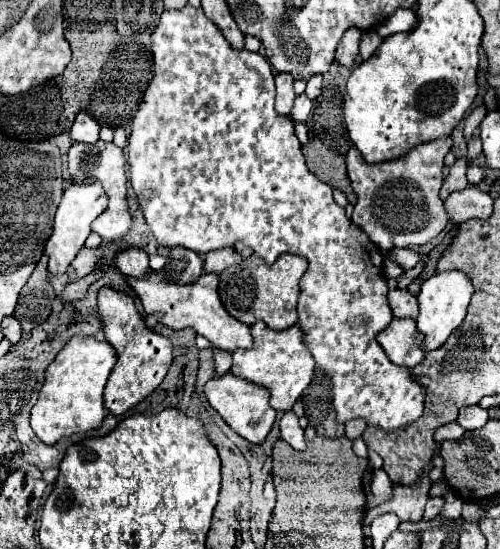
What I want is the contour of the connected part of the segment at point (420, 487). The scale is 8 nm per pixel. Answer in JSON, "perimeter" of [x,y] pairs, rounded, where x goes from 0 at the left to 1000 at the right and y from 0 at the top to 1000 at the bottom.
{"perimeter":[[[852,854],[852,862],[844,862],[844,869],[836,872],[836,883],[824,887],[784,883],[784,909],[768,913],[748,927],[732,927],[724,953],[740,956],[748,942],[760,942],[768,934],[788,934],[796,938],[800,949],[840,949],[848,934],[848,920],[856,913],[856,891],[860,891],[860,872]]]}

